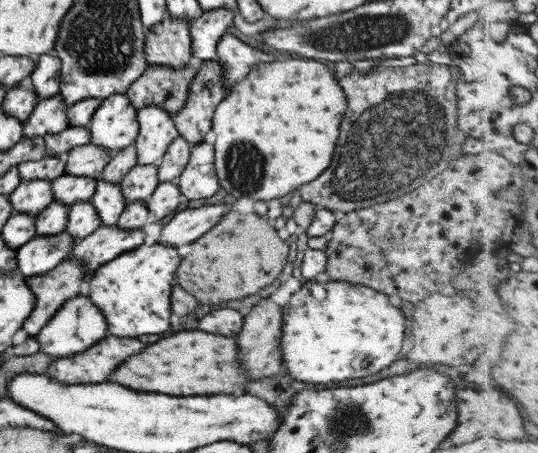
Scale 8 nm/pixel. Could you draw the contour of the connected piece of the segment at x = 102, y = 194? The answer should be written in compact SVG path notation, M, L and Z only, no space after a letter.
M99 179L95 180L95 189L89 202L104 226L115 225L125 205L119 184L110 184Z

